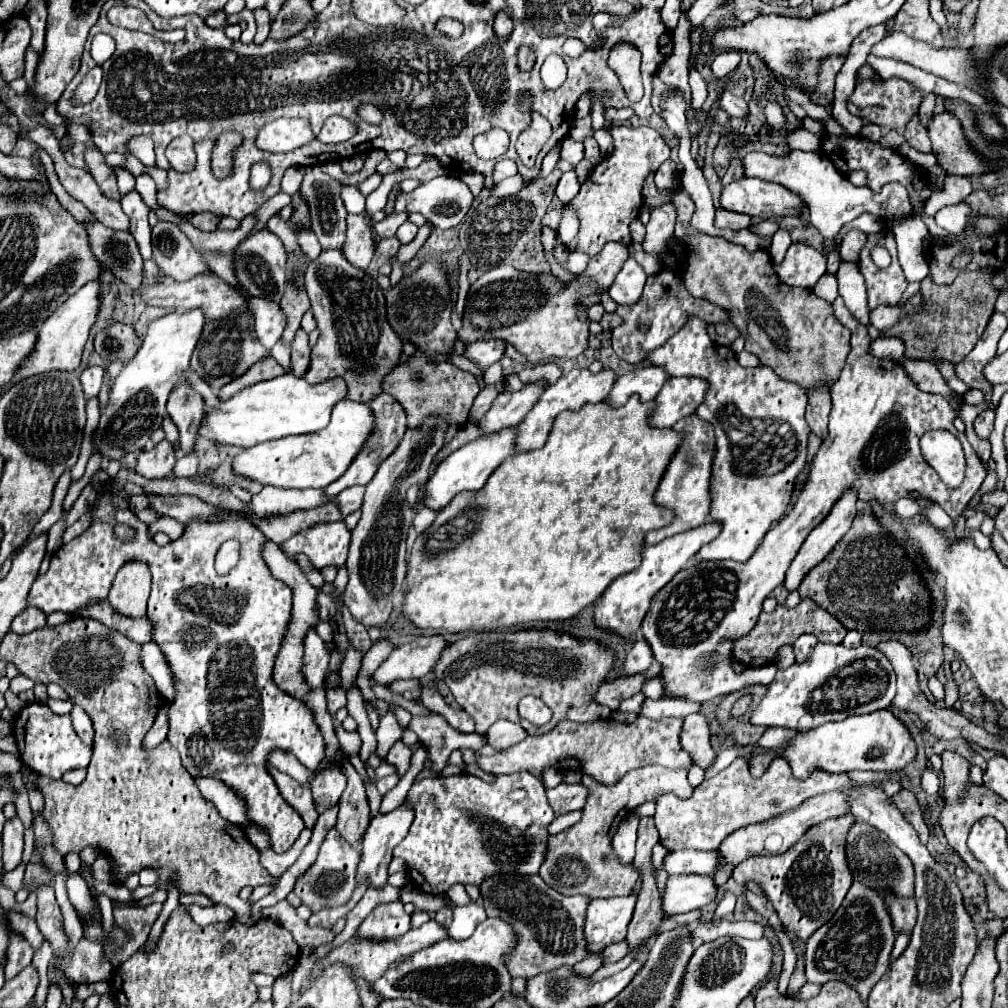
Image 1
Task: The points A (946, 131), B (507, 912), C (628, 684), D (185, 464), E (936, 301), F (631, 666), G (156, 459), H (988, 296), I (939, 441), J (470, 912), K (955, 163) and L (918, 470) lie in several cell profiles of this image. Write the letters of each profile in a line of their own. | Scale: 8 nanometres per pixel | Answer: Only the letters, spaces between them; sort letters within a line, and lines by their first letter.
A K
B
C
D
E H
F
G
I
J
L

